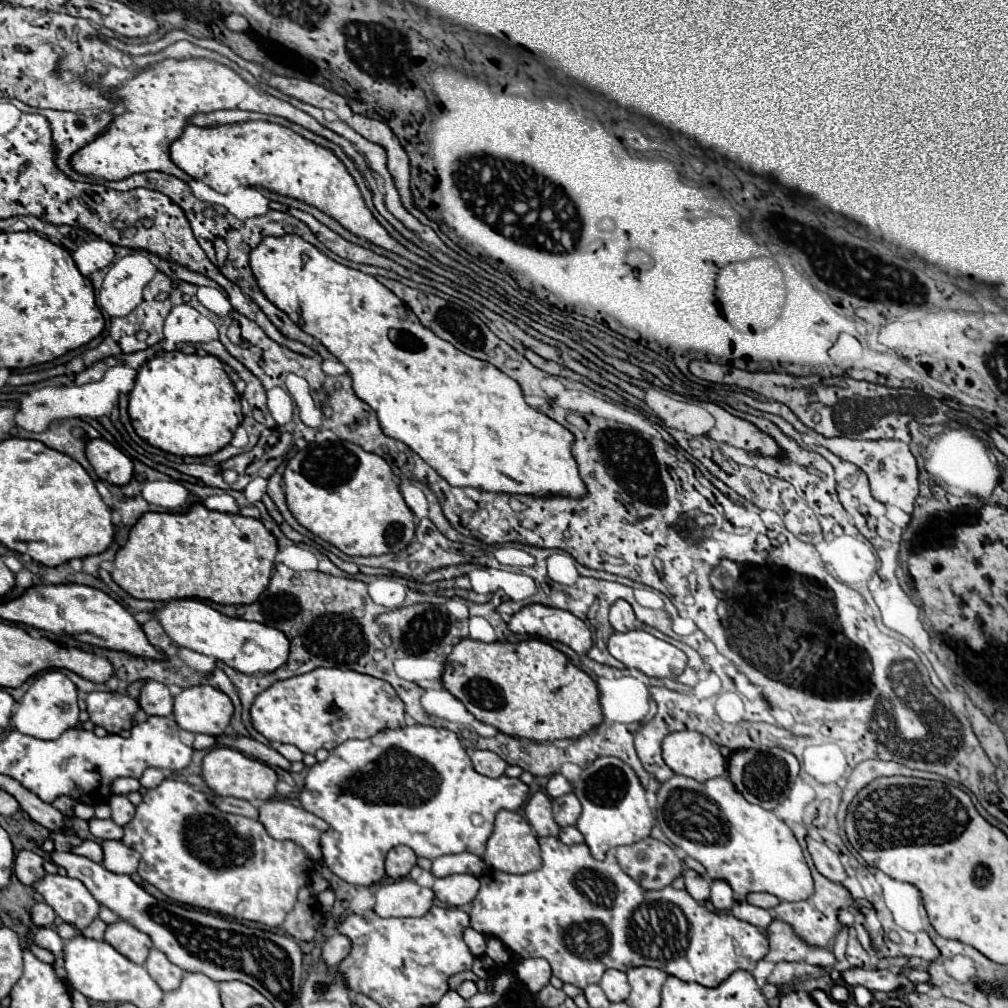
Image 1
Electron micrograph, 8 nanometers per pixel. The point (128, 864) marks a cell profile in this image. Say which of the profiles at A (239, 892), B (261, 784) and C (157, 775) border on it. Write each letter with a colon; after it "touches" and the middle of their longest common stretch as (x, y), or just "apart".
A: touches (135, 850)
B: apart
C: apart

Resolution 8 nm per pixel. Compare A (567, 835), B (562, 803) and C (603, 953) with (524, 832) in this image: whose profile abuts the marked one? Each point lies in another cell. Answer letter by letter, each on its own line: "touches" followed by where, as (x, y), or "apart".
A: apart
B: apart
C: touches (522, 872)

